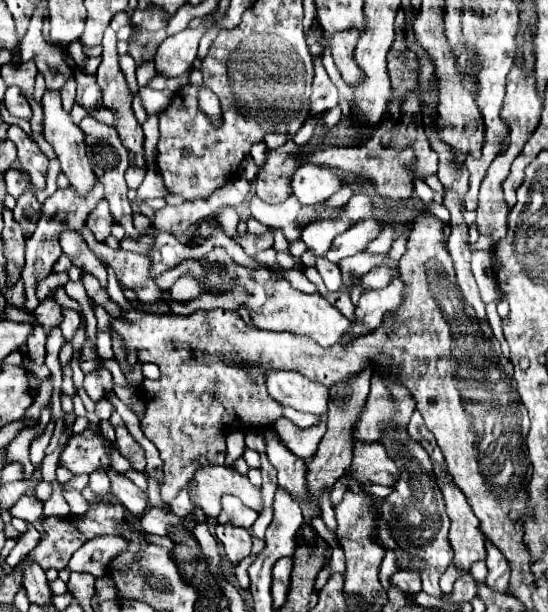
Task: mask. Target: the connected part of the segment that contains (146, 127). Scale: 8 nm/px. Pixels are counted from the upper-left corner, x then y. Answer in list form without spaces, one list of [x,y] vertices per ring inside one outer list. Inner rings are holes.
[[[147,116],[145,124],[141,126],[145,132],[145,140],[143,146],[157,146],[157,138],[159,138],[159,130],[157,130],[157,116]]]

